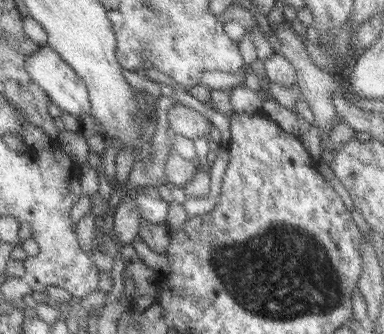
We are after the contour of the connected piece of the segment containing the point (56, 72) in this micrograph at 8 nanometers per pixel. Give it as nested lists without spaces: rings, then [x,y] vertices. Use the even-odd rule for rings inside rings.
[[[48,44],[42,45],[36,53],[32,53],[25,59],[25,70],[32,81],[46,92],[49,101],[62,111],[70,113],[77,119],[91,115],[91,105],[85,83]]]

